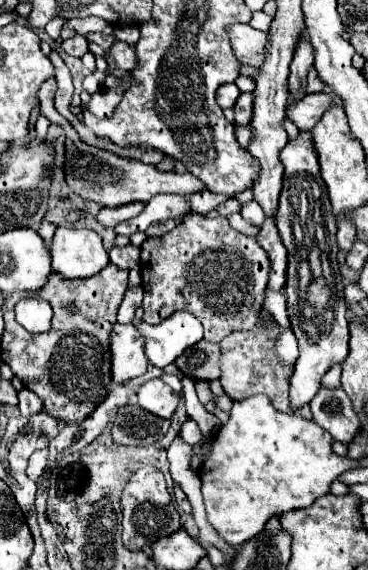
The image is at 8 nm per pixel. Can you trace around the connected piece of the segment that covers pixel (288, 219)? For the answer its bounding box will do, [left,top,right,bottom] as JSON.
[275,133,349,413]

